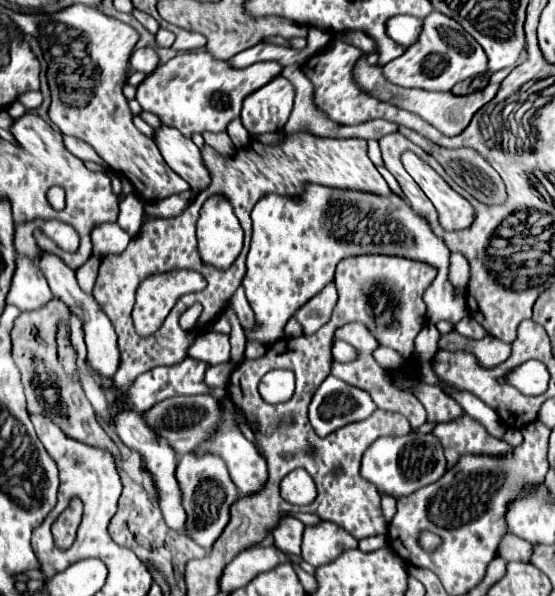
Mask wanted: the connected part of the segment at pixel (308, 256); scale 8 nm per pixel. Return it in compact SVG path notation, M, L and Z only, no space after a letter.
M307 185L305 193L295 199L285 199L273 193L261 197L251 212L251 219L251 249L247 255L243 287L259 327L247 335L249 341L255 339L263 345L279 341L289 317L333 279L337 263L345 257L367 253L399 255L437 267L439 273L423 295L427 319L431 323L449 321L451 325L457 325L469 315L465 299L455 299L453 285L447 279L449 249L431 233L427 221L419 219L407 201L397 195L377 197L371 193Z

